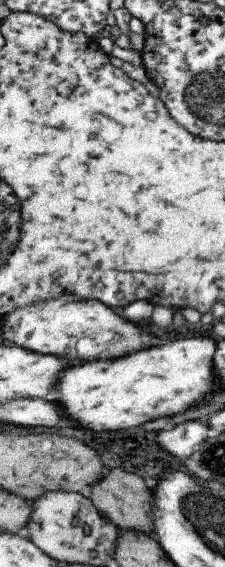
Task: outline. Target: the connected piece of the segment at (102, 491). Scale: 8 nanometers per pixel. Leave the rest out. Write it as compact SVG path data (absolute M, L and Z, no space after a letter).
M107 469L100 481L96 481L92 485L90 491L91 503L95 505L102 516L112 521L117 528L134 529L134 531L140 531L153 537L152 490L146 487L142 477L132 475L123 469Z

